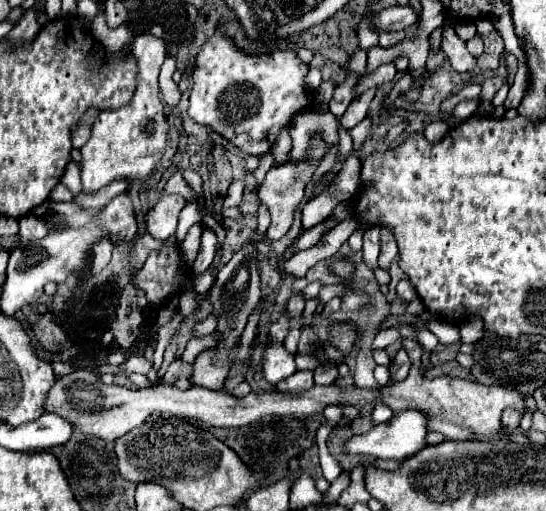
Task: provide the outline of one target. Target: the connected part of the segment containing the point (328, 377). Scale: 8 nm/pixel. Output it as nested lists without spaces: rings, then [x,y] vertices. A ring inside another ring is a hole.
[[[322,363],[314,370],[314,382],[319,385],[330,385],[338,377],[337,366],[332,363]]]

